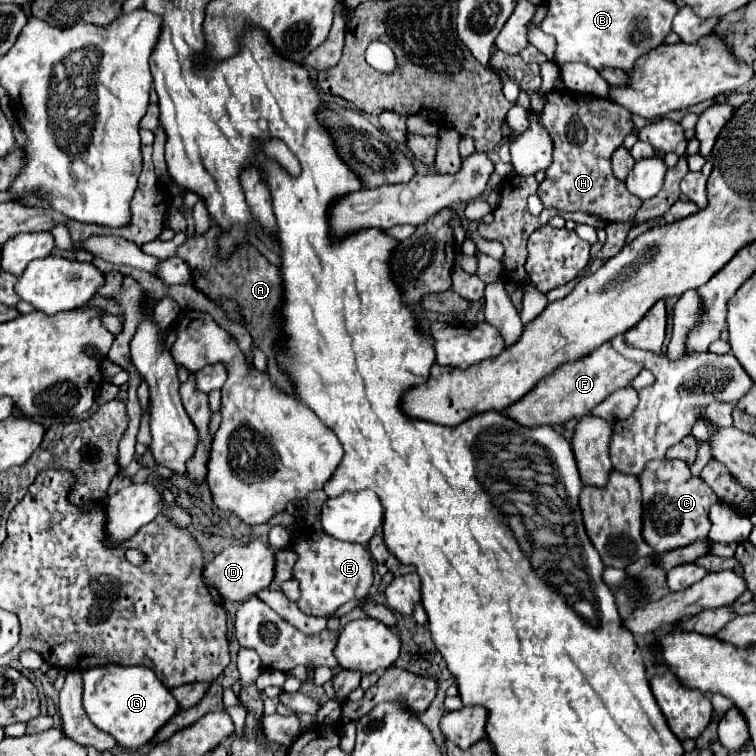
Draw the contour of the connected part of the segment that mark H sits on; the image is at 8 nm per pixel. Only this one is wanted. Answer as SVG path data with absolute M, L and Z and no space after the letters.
M551 90L545 94L539 124L553 140L553 162L545 170L545 180L539 186L543 206L565 212L589 212L605 222L633 220L635 212L641 208L641 200L633 196L623 182L615 180L611 170L611 154L623 144L625 136L633 132L631 112L605 98Z

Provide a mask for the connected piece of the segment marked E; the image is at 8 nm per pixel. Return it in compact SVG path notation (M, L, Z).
M301 532L295 540L295 546L291 542L291 548L297 552L297 562L293 566L293 578L299 582L299 588L301 588L301 598L297 602L299 610L305 614L311 614L311 616L327 618L327 628L335 631L330 627L339 627L340 625L339 618L335 617L337 608L353 598L365 598L373 584L373 560L371 560L369 550L363 544L343 542L325 532Z

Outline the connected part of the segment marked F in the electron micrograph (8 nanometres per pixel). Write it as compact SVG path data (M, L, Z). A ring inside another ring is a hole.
M605 342L603 346L595 348L591 354L583 356L581 360L567 362L561 368L547 374L545 378L541 378L537 386L531 392L527 392L519 402L509 406L505 414L523 426L543 426L545 422L549 426L557 426L571 418L581 418L589 414L609 394L629 386L631 380L641 370L643 370L641 362L623 358L619 352L613 350L611 342Z

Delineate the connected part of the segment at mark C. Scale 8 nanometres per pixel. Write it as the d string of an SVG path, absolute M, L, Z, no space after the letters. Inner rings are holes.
M653 460L639 476L643 490L643 538L657 554L705 540L711 528L709 508L717 502L717 494L707 482L695 478L683 460Z

